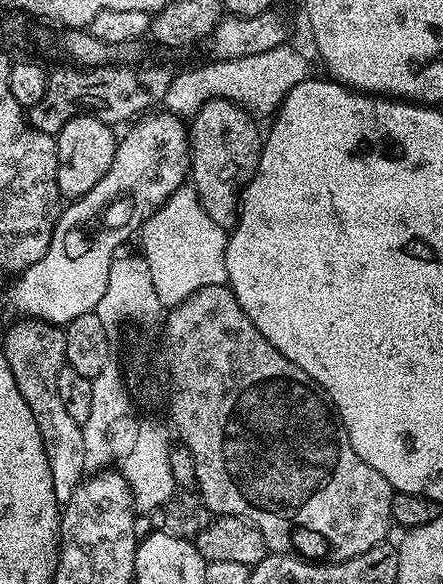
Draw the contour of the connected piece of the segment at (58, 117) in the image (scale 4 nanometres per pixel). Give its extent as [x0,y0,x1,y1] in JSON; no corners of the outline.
[28,64,171,137]

